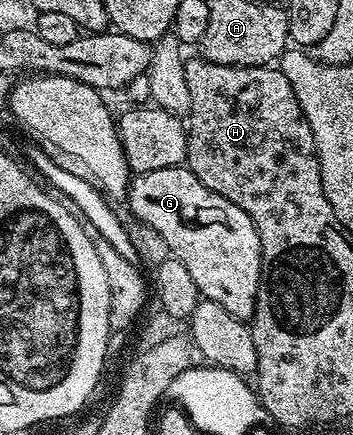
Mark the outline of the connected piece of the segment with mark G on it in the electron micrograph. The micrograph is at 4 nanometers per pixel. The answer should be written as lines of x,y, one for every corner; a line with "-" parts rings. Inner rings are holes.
181,164
135,175
128,183
126,206
137,223
158,232
166,240
169,255
186,264
186,272
190,272
204,298
214,300
214,304
222,304
230,316
251,319
256,311
256,293
260,283
260,237
250,216
246,216
238,204
230,204
230,200
226,200
226,196
218,196
218,192
210,192
210,188
206,188
206,184
202,184
187,165

